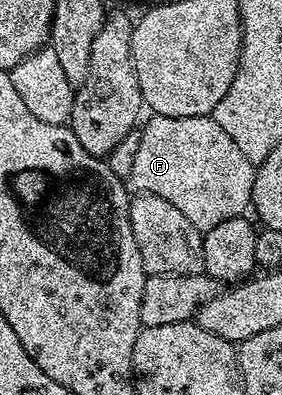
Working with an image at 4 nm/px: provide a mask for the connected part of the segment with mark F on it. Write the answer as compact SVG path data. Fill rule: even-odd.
M158 114L151 115L149 119L141 127L138 151L134 156L132 170L126 177L126 184L131 191L158 195L168 200L201 232L217 227L223 220L241 217L251 207L253 184L256 179L255 163L243 155L238 144L218 126L211 115L164 117Z

